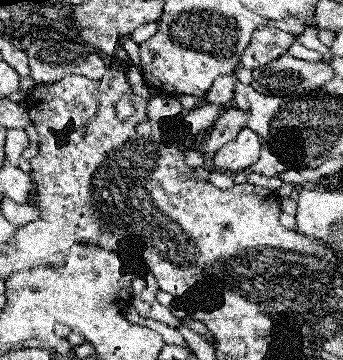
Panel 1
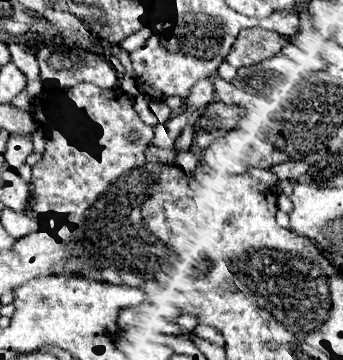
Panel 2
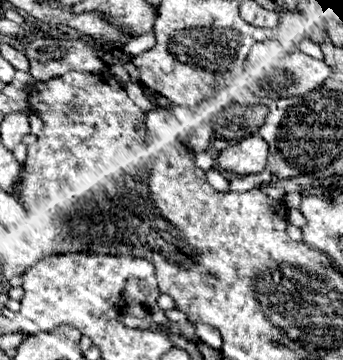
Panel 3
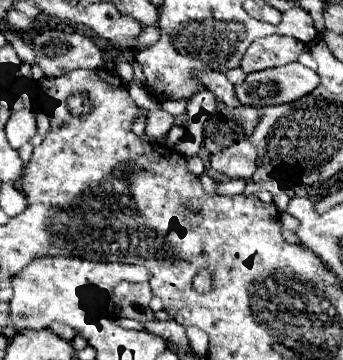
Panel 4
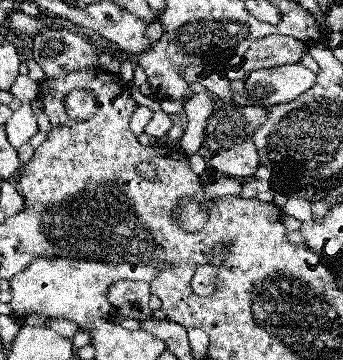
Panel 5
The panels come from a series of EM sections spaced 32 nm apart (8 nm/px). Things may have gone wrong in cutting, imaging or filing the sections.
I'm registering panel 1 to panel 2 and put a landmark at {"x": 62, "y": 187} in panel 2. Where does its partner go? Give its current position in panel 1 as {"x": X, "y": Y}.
{"x": 60, "y": 178}

